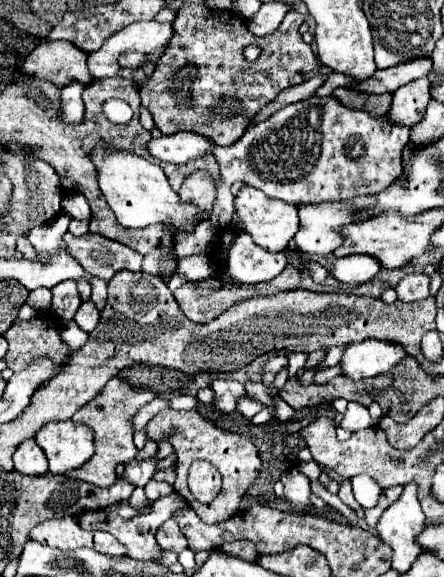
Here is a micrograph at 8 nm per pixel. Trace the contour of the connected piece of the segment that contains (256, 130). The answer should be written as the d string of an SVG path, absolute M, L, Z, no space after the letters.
M313 95L249 127L245 135L229 147L215 147L215 143L201 135L181 131L151 139L147 151L167 163L187 163L211 151L219 163L221 179L229 185L243 181L273 199L299 205L347 201L387 189L403 171L401 153L407 141L409 127L395 127L387 123L387 117L371 119L365 111L351 111L335 103L335 97L319 99Z

